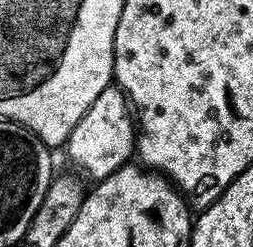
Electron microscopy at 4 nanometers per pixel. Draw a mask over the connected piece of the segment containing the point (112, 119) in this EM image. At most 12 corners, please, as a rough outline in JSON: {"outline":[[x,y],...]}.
{"outline":[[111,83],[65,140],[90,182],[130,164],[137,126]]}

